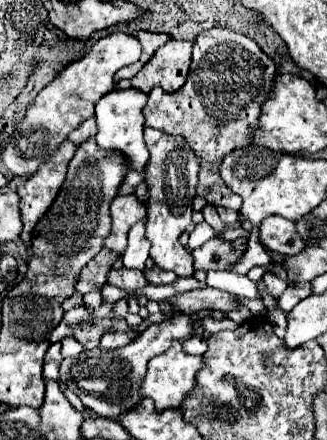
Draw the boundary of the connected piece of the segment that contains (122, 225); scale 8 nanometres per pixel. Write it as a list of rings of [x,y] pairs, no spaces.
[[[118,195],[110,205],[112,231],[104,239],[104,245],[112,251],[122,253],[126,249],[126,237],[134,223],[146,217],[146,207],[134,195]]]

